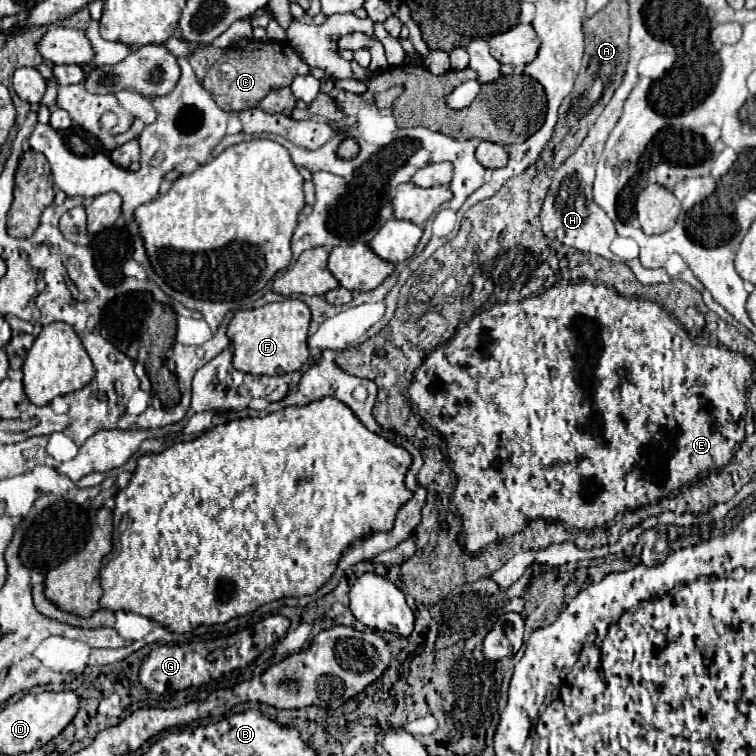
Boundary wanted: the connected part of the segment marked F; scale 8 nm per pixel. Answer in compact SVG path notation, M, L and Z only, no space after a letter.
M283 300L275 304L265 304L261 308L239 310L233 314L227 336L233 344L233 368L249 374L287 374L299 370L307 358L307 330L309 330L311 312L301 300Z

